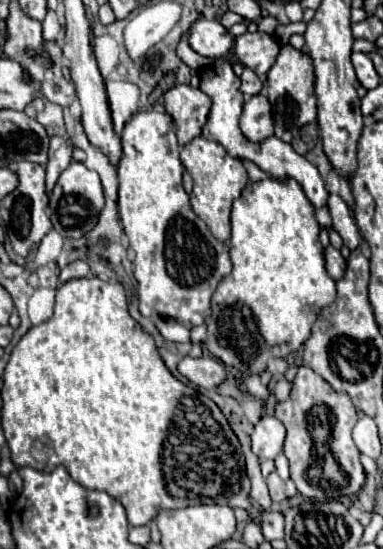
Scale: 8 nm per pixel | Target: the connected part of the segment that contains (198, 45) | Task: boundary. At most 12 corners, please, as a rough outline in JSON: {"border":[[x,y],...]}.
{"border":[[200,16],[190,46],[208,58],[226,56],[234,38],[218,20]]}

